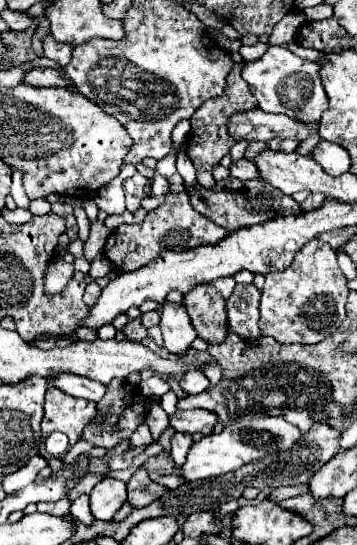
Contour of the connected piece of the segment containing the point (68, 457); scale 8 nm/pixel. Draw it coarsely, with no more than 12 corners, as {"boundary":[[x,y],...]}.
{"boundary":[[83,439],[69,449],[63,462],[70,463],[78,455],[88,452],[93,445]]}

